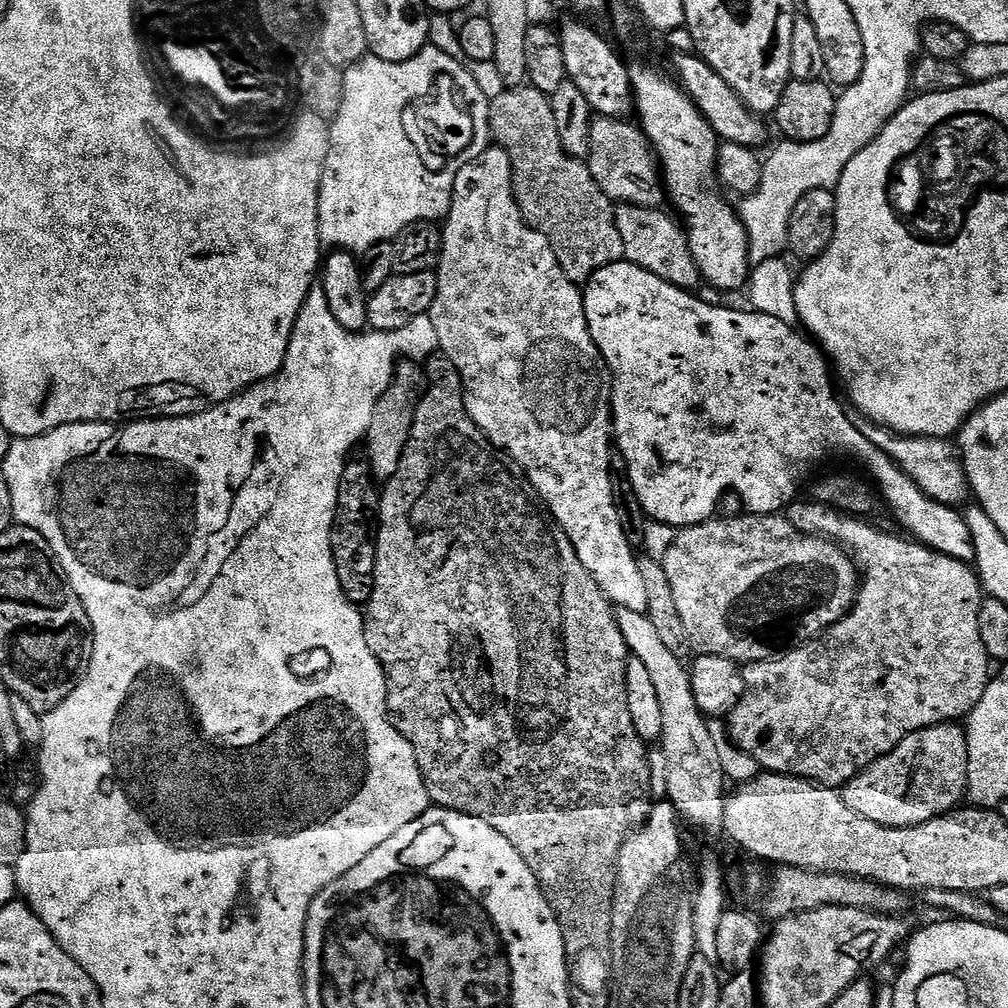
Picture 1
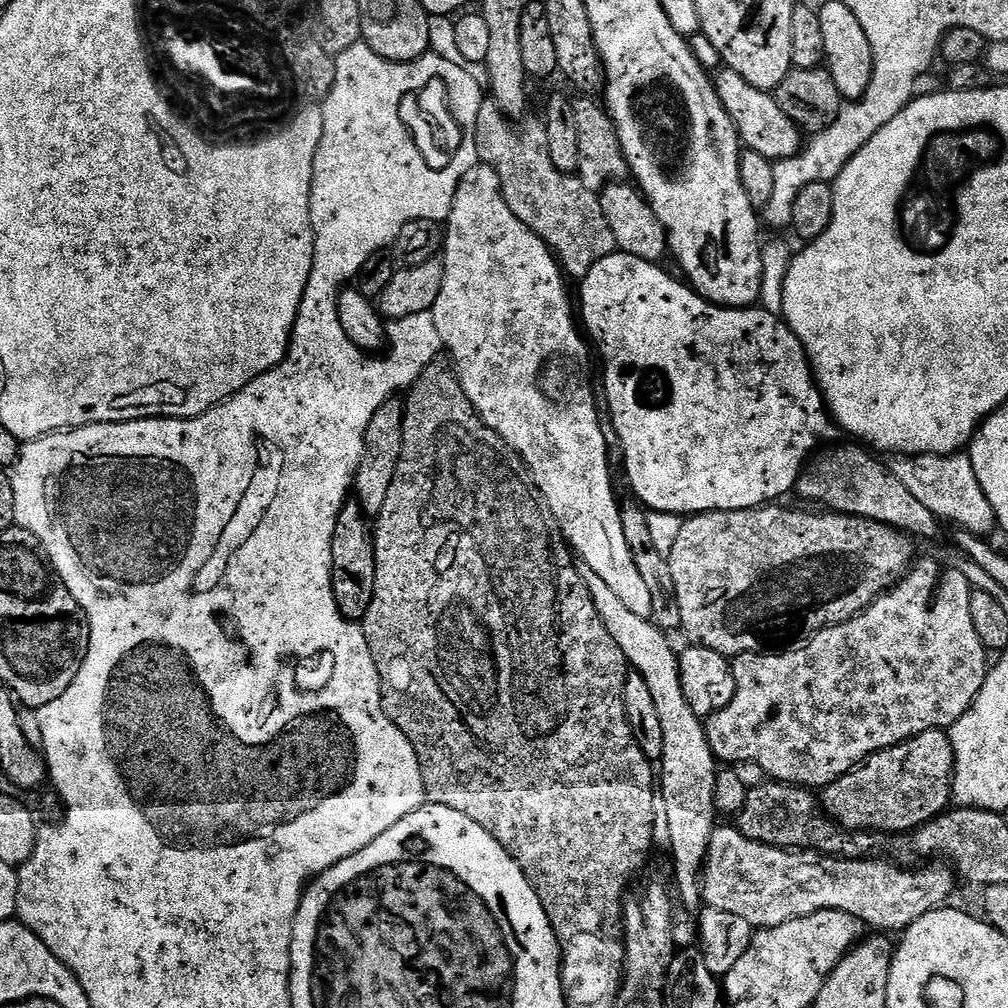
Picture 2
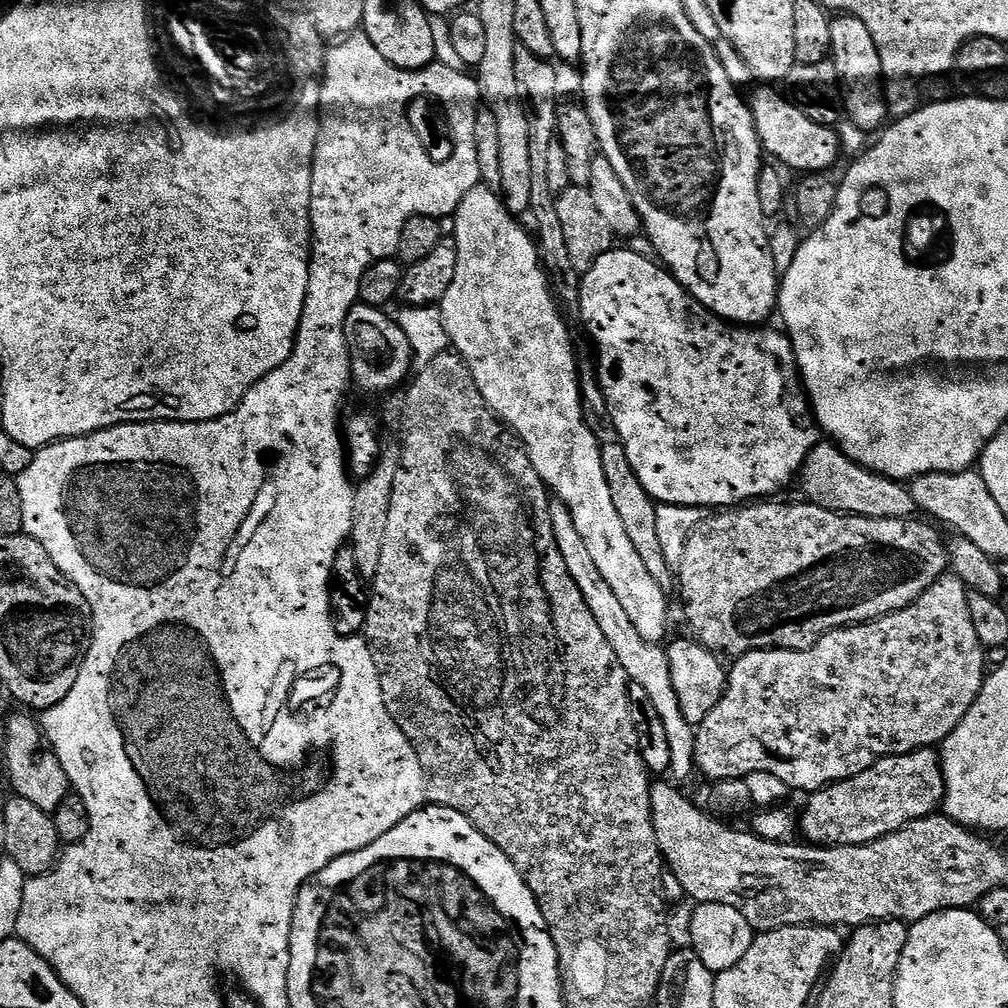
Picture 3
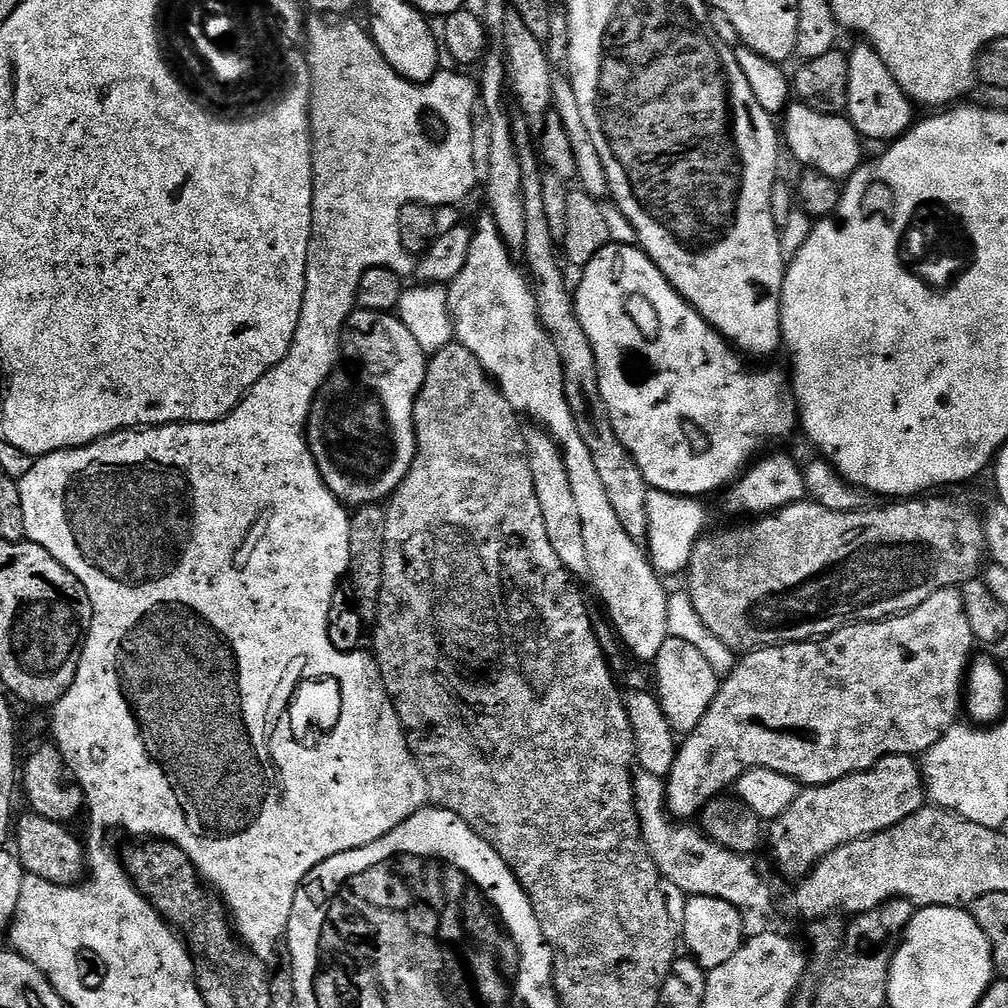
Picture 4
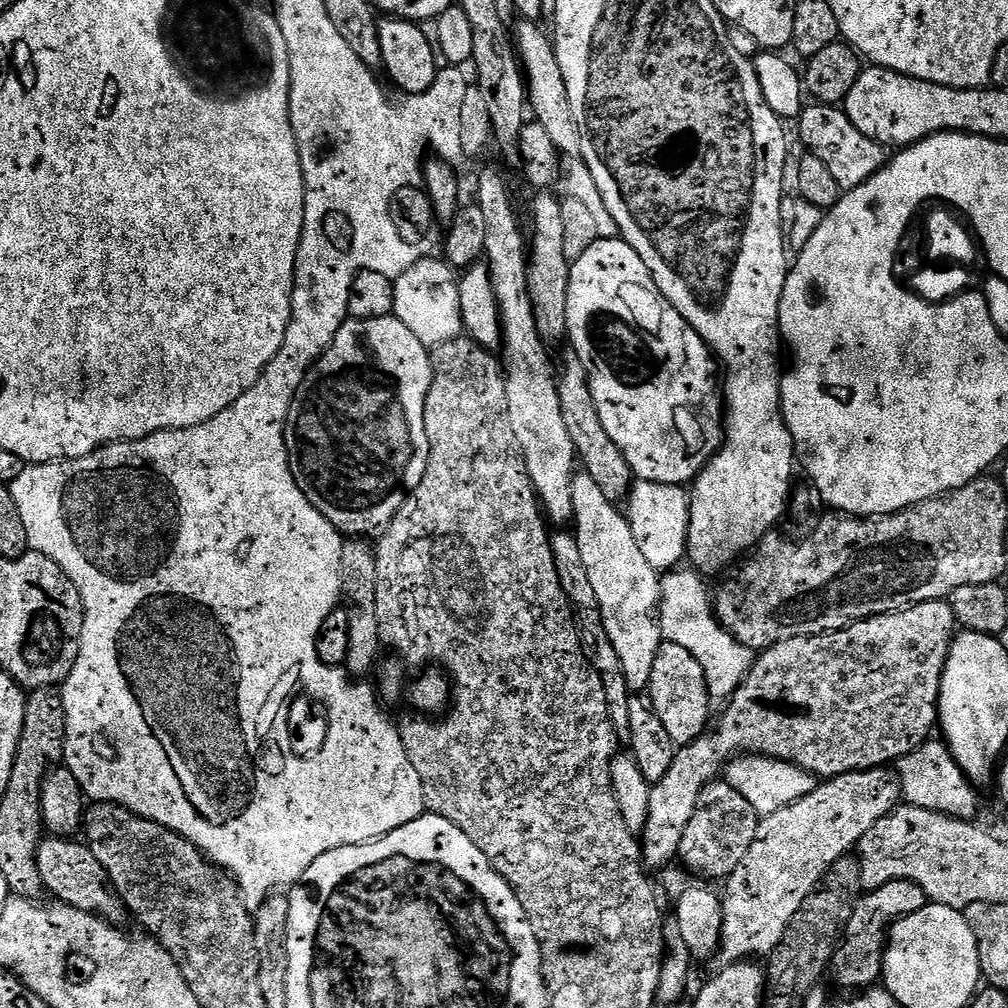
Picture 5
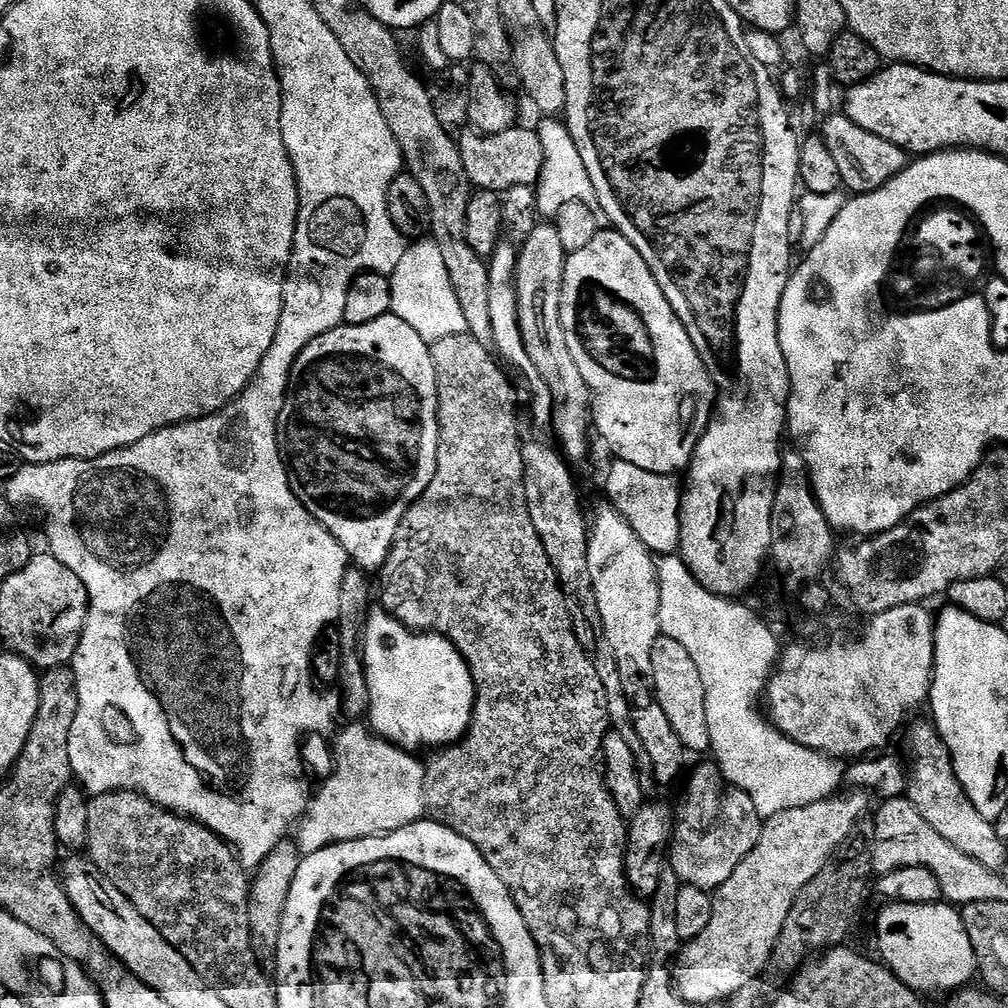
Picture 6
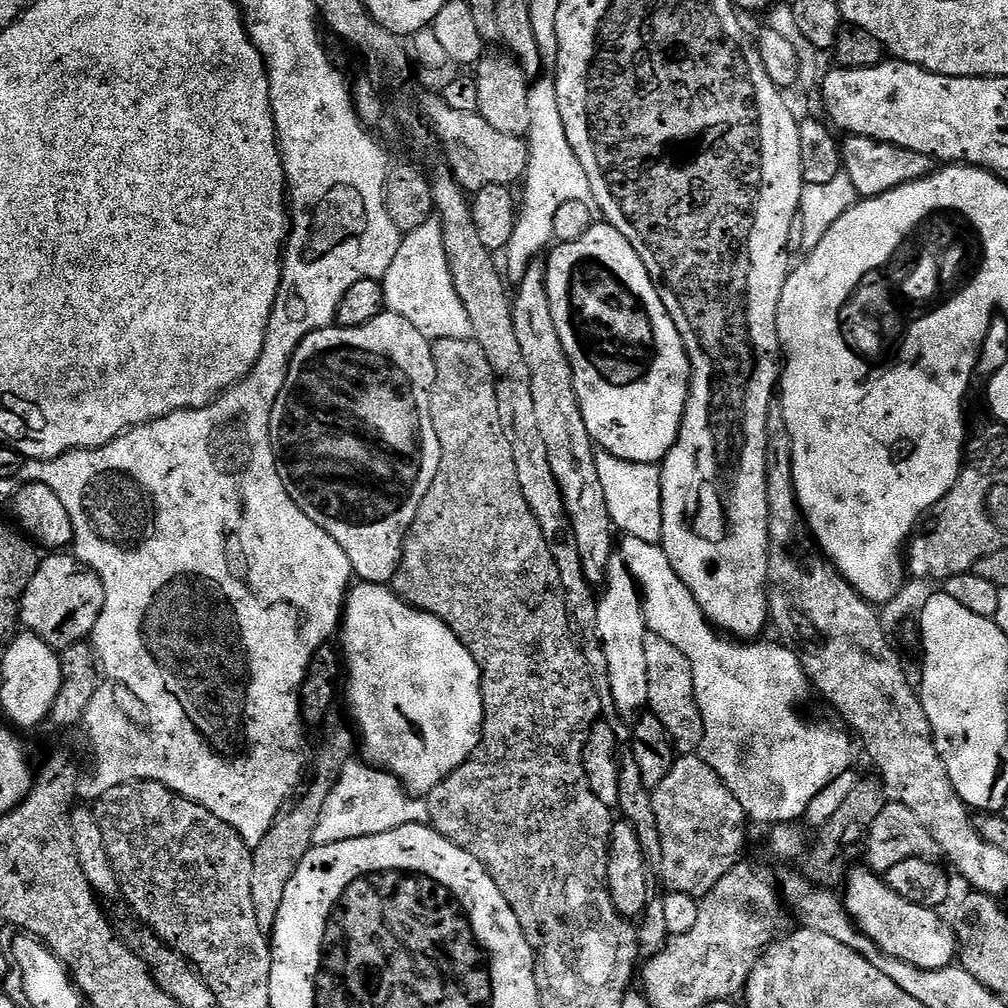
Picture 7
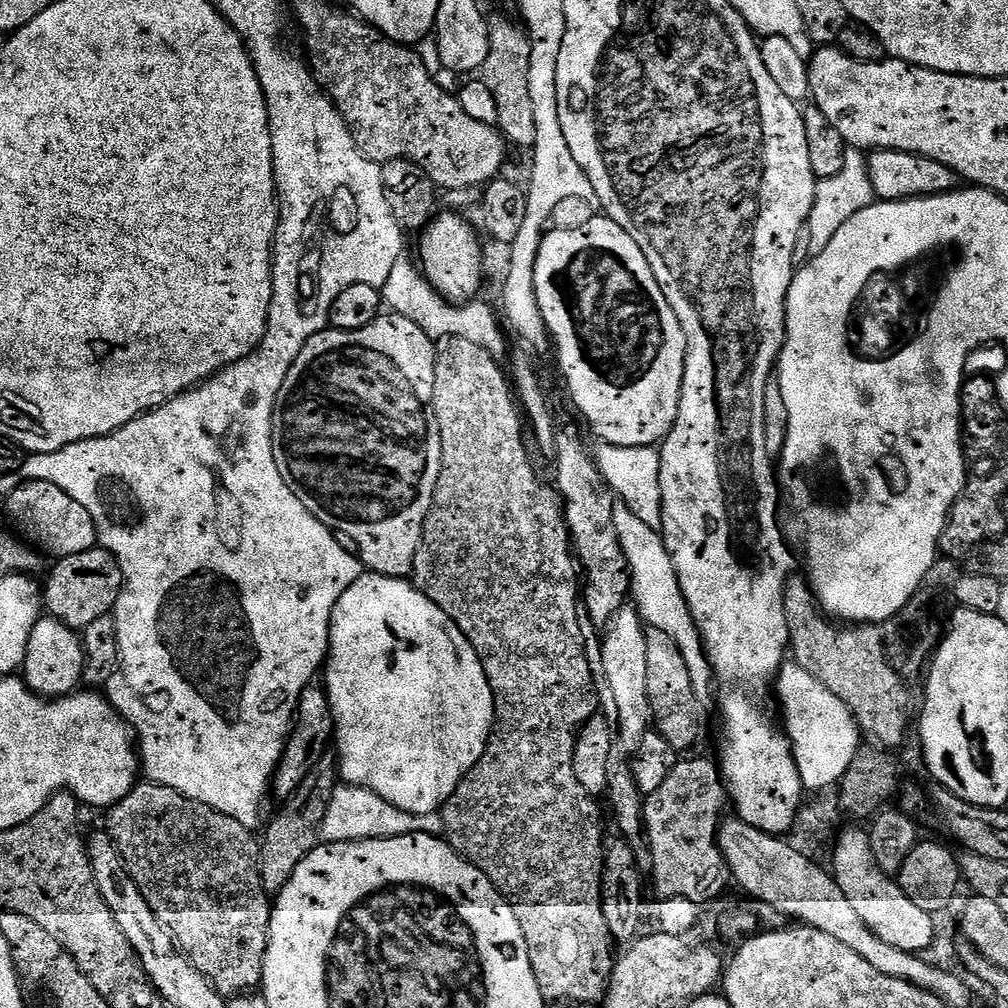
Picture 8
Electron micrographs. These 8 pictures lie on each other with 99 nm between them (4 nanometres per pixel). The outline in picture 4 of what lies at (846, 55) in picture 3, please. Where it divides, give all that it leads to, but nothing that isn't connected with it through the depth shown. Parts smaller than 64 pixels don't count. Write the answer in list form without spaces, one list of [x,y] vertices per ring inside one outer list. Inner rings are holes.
[[[860,42],[848,57],[848,121],[858,129],[865,141],[884,140],[891,142],[900,139],[914,123],[914,105],[906,93],[894,82],[890,70],[878,58],[878,54],[867,42]]]

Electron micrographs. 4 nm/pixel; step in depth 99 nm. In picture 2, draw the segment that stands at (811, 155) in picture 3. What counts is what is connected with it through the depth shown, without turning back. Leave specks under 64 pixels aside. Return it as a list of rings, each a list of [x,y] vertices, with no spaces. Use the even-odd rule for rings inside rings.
[[[721,67],[719,71],[714,76],[718,98],[722,98],[722,106],[726,106],[726,114],[730,114],[734,122],[741,145],[747,151],[762,154],[762,158],[773,162],[799,154],[802,151],[802,129],[786,116],[782,106],[778,106],[775,95],[750,86],[750,82],[746,82],[742,74],[734,74],[734,70]]]

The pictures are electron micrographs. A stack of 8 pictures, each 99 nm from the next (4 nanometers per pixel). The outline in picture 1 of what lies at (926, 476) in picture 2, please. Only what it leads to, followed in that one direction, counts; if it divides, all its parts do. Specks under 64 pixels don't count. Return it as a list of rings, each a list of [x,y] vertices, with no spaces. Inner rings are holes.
[[[859,414],[853,415],[852,421],[854,426],[858,426],[862,438],[874,442],[874,446],[887,454],[934,502],[960,506],[964,499],[969,499],[970,489],[968,476],[964,472],[964,461],[957,455],[957,445],[951,439],[901,436],[891,432],[883,424],[875,424],[870,417]]]

